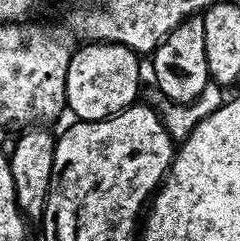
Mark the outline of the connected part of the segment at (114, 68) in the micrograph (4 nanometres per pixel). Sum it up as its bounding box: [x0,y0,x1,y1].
[66,42,142,120]

